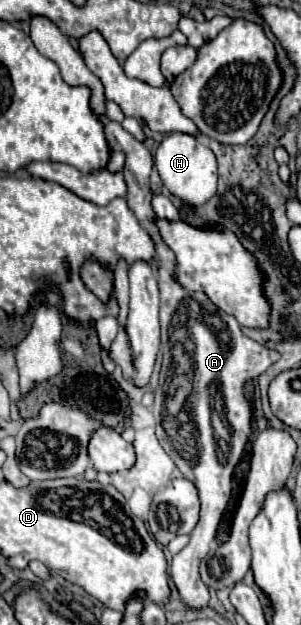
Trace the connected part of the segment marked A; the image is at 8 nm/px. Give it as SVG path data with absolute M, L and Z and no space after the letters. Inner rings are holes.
M36 16L30 20L30 38L38 52L50 58L62 74L62 80L68 86L88 86L92 90L90 108L98 116L104 126L106 142L112 152L124 152L124 180L128 186L126 200L130 210L140 220L142 228L150 234L156 254L154 260L158 264L158 286L160 286L160 324L162 324L162 370L160 384L154 390L154 416L156 416L156 436L166 450L166 454L174 460L184 478L192 480L198 488L202 510L200 522L190 534L190 542L172 558L170 574L180 590L184 602L190 608L204 608L208 604L208 588L200 580L198 566L202 558L206 558L210 544L216 538L218 522L226 510L232 490L232 472L238 464L244 448L252 434L252 408L244 398L246 380L258 378L274 360L278 360L278 352L270 352L256 340L248 338L234 316L216 308L204 292L190 292L176 280L176 258L174 252L162 242L156 214L152 210L152 190L150 190L150 172L152 172L152 154L140 144L132 134L128 134L118 122L106 116L106 98L104 86L98 76L94 76L84 58L72 46L72 40L58 32L50 20ZM164 402L182 402L180 412L170 416ZM214 412L222 420L220 428L214 426Z

